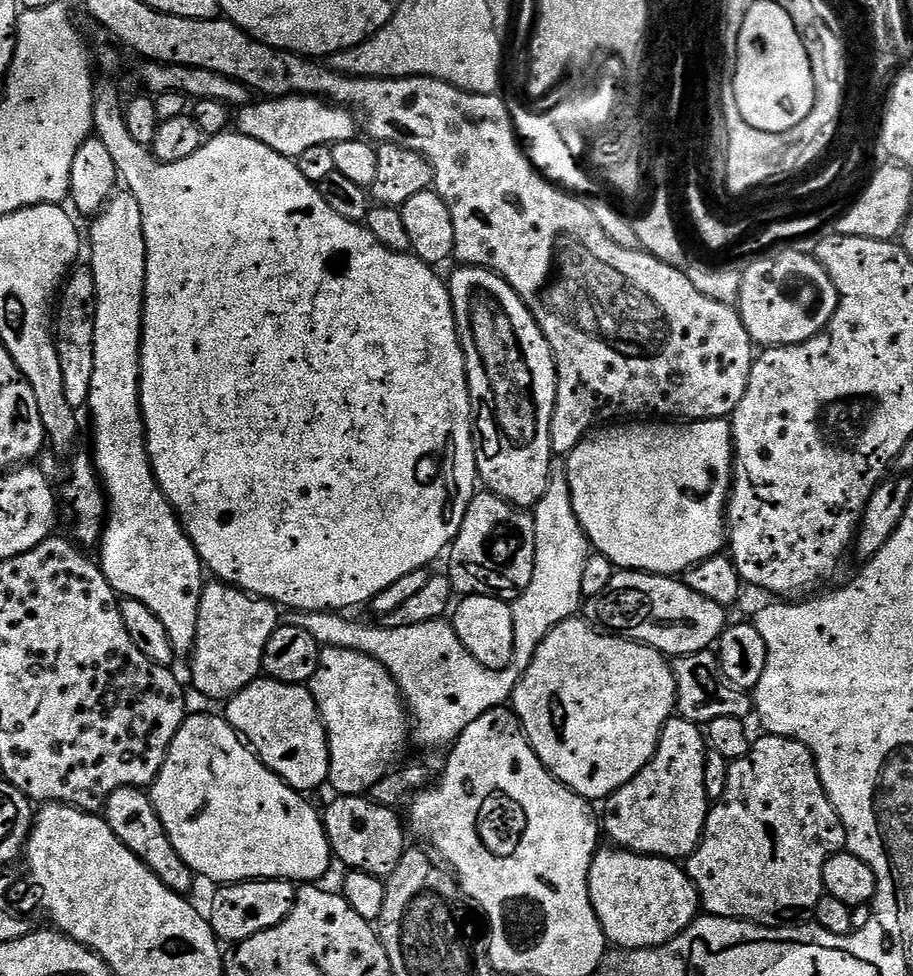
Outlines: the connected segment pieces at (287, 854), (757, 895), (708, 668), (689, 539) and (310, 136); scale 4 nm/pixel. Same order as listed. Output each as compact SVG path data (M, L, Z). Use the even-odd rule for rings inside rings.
M185 715L178 734L174 734L174 742L168 751L166 762L158 774L155 784L151 785L150 795L152 805L158 810L158 818L162 818L162 826L166 826L166 834L170 842L174 842L174 850L192 867L197 877L205 876L208 880L217 880L217 885L241 884L243 880L291 880L293 882L320 882L328 872L328 867L334 864L332 847L324 829L324 822L319 811L312 809L311 799L305 798L296 789L285 782L281 776L276 776L260 761L259 756L242 739L239 732L228 725L227 719L220 716Z
M761 735L753 739L752 749L742 758L731 761L728 765L728 777L726 778L726 790L722 798L715 801L709 807L704 837L700 840L700 847L694 850L694 854L686 861L688 877L694 882L694 886L700 895L701 909L707 915L721 916L731 920L747 920L749 924L760 924L764 928L786 928L799 925L801 922L808 922L816 915L818 902L825 896L824 890L824 867L826 862L835 852L845 851L848 839L846 830L826 794L826 790L820 781L820 775L816 769L816 760L812 757L812 751L802 742L791 740L789 736Z
M715 651L677 656L671 661L676 683L676 712L679 719L706 726L714 718L744 720L754 712L754 700L743 688L736 688L722 674L720 657Z
M727 419L601 426L568 453L566 471L574 514L578 514L589 545L599 555L610 558L617 569L675 577L725 551L726 513L734 471L732 425Z
M282 96L260 98L257 101L257 104L249 102L243 105L237 111L240 112L237 116L235 113L235 131L246 138L254 138L254 142L262 142L262 146L270 146L270 150L283 156L295 158L301 156L305 150L310 150L310 146L334 145L357 139L357 117L349 109L321 97Z

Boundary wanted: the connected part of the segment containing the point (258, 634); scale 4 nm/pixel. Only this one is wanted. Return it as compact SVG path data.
M208 582L198 606L198 634L190 653L192 682L204 696L229 700L259 679L263 671L266 642L281 623L281 609L271 600L261 600L232 584Z

